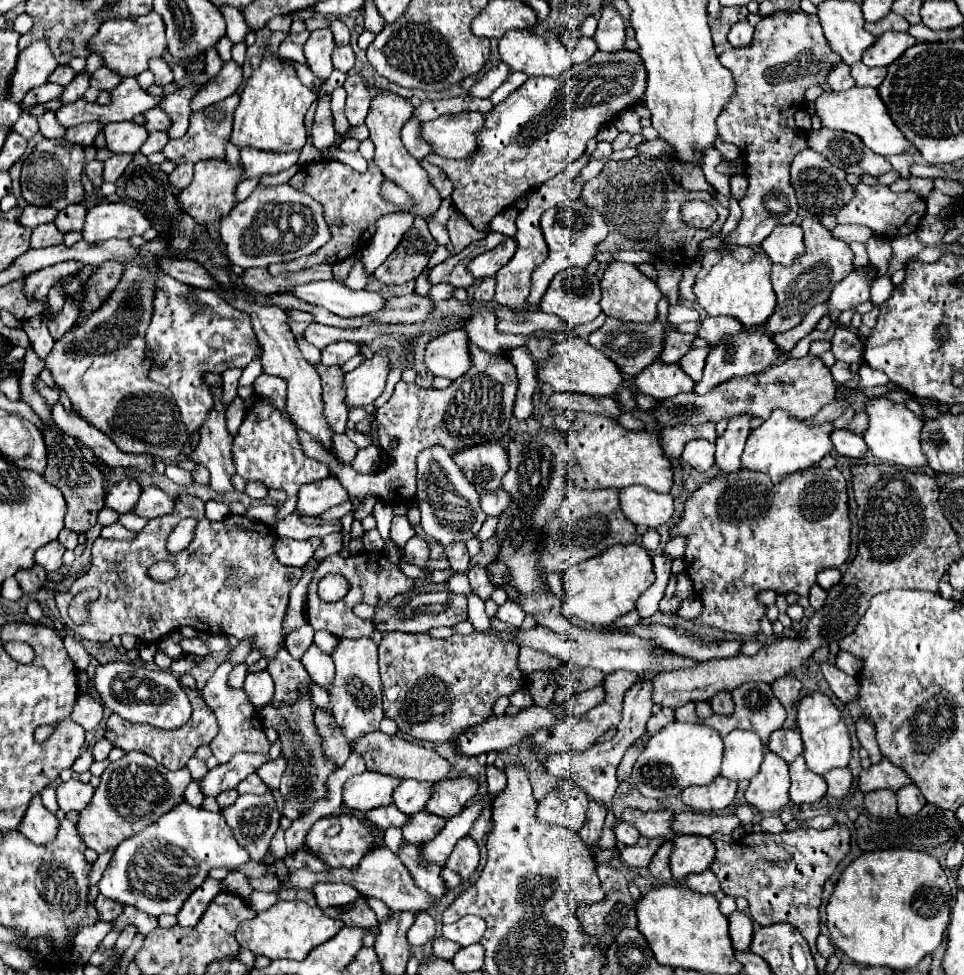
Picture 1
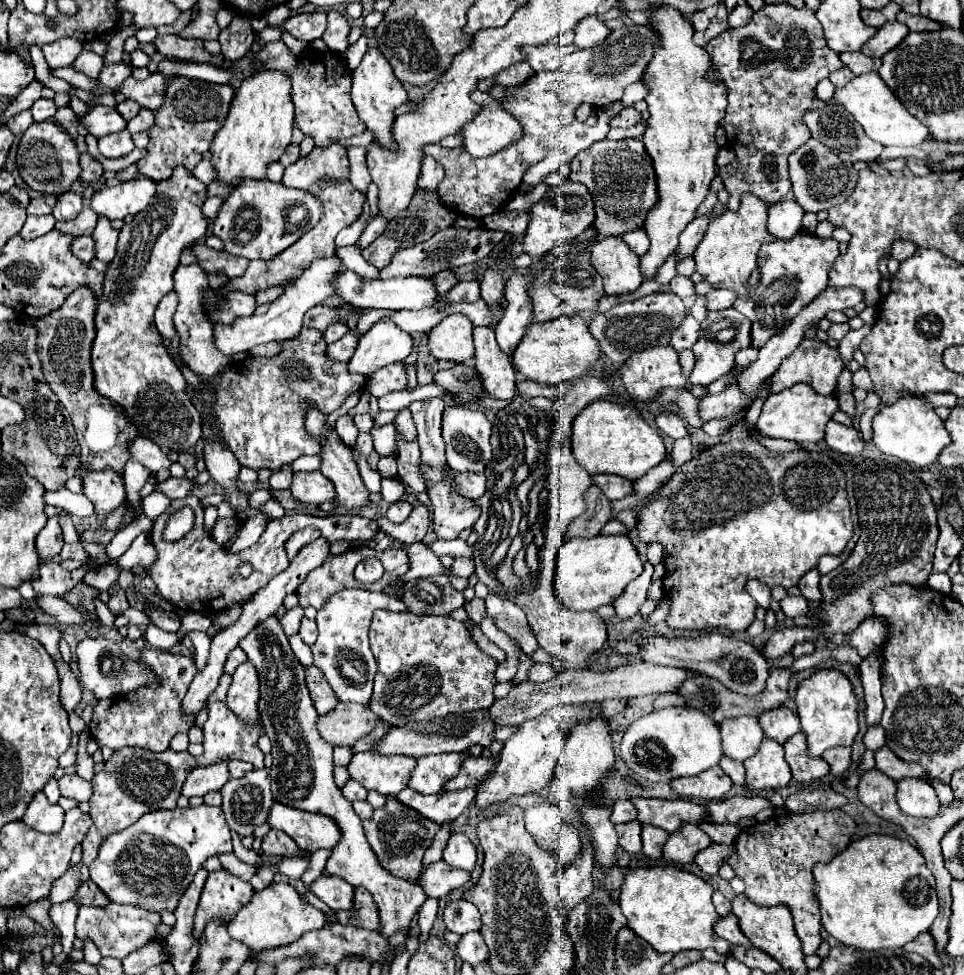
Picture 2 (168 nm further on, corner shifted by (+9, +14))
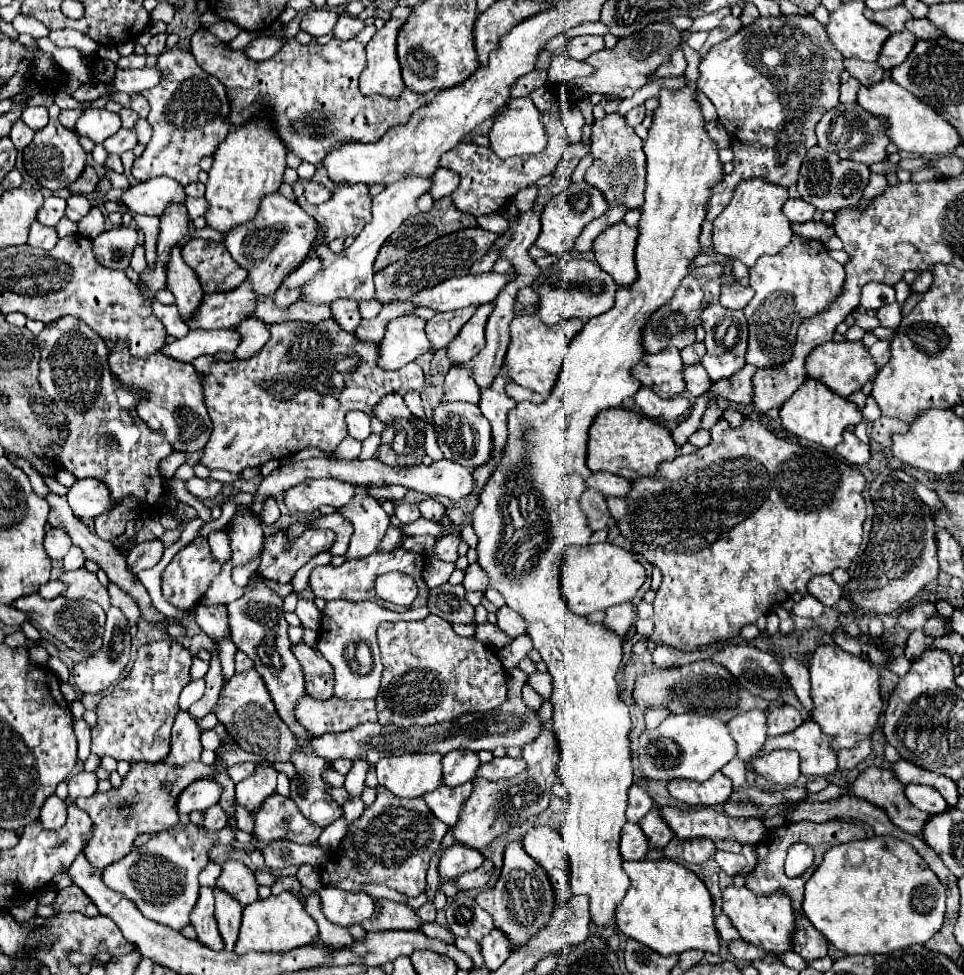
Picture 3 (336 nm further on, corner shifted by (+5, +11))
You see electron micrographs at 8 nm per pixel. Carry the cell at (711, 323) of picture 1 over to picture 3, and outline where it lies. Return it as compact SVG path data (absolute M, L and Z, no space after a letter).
M733 283L731 287L721 289L721 305L727 309L743 309L753 299L751 287L741 287L739 283Z

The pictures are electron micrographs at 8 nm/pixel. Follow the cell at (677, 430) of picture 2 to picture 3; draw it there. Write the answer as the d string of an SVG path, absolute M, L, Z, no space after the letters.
M641 387L635 393L635 403L641 407L643 415L651 417L651 419L659 419L665 423L673 423L677 419L681 419L683 415L689 413L691 403L685 397L677 397L677 399L661 399L655 391L651 391L649 387Z

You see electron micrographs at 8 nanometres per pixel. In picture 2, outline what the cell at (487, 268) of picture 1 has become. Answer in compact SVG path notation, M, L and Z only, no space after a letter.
M445 228L423 244L399 250L393 256L391 264L381 270L379 278L397 278L397 276L425 276L427 278L445 268L457 268L463 264L471 264L471 262L485 258L493 250L493 246L499 244L503 238L505 238L503 232L493 232L493 230L485 230L485 228L475 228L475 230Z

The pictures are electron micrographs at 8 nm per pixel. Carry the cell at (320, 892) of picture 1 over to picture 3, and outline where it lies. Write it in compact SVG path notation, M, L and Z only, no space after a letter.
M323 887L321 895L321 911L323 915L341 927L351 927L355 923L363 923L375 911L373 899L365 893L347 893L337 887Z

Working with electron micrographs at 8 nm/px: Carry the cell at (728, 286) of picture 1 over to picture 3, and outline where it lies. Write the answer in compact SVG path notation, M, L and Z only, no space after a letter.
M751 177L741 181L729 205L713 221L713 251L727 255L753 267L761 255L775 255L791 241L791 223L783 215L783 203L789 199L789 189L771 183L763 177Z

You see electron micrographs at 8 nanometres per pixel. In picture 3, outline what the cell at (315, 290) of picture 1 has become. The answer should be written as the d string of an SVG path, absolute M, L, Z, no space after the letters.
M513 271L507 273L481 273L481 275L463 275L455 279L447 279L437 287L425 289L413 295L409 301L419 307L433 307L437 311L455 311L469 305L483 305L497 299L499 291L515 279Z

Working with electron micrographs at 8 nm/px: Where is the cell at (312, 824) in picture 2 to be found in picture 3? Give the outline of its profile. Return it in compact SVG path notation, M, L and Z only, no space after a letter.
M279 793L267 797L263 801L263 807L259 807L253 817L253 837L263 843L287 839L293 843L309 845L315 843L323 831L319 825L305 819L293 801L283 799Z

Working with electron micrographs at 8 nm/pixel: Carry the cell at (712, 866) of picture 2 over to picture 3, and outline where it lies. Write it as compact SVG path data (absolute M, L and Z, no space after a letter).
M717 851L713 855L713 859L717 861L717 865L727 873L727 875L737 875L741 873L745 867L747 867L747 861L745 857L739 853L739 855L733 855L733 853L725 853L725 851Z

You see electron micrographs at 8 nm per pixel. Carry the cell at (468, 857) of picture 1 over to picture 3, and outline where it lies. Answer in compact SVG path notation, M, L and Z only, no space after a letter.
M461 843L451 845L443 851L443 857L439 861L441 881L453 881L455 877L467 871L475 871L477 867L481 867L481 863L483 863L483 855L477 849L471 849Z

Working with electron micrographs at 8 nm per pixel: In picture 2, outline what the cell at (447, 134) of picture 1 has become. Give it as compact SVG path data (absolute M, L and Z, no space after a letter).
M479 90L471 94L471 100L481 106L479 116L475 116L471 124L465 124L459 130L463 138L463 148L471 156L491 156L521 136L519 122L507 110L503 110L499 100Z

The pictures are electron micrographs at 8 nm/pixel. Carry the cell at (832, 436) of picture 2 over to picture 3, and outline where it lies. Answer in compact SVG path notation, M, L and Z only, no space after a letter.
M845 431L845 441L841 443L841 445L837 445L835 447L835 451L843 457L843 459L847 459L849 463L853 463L853 465L863 465L863 463L867 463L869 461L869 447L855 435L855 433L849 433L849 431Z

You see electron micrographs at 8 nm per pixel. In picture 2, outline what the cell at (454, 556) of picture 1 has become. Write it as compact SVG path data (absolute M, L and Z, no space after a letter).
M455 558L455 562L453 562L451 570L453 570L453 574L455 574L455 576L463 576L463 578L467 578L467 576L473 572L473 562L471 562L471 560Z

